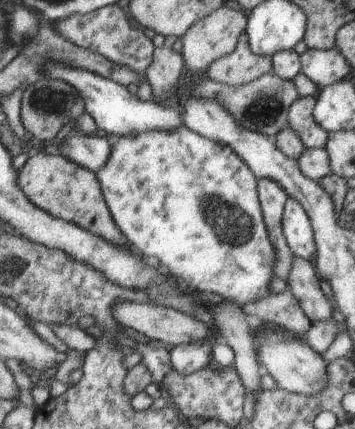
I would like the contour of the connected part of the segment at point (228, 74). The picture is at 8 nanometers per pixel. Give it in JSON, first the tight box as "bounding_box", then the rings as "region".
{"bounding_box":[204,34,271,87],"region":[[[243,34],[238,39],[238,46],[229,55],[211,63],[209,69],[204,71],[204,75],[217,83],[233,87],[242,86],[269,72],[271,69],[269,58],[252,52],[249,37]]]}

